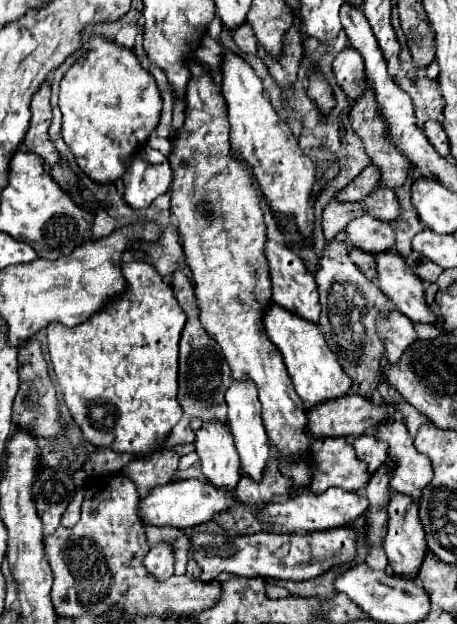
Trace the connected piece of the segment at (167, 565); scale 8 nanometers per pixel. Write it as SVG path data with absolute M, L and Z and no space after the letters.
M159 542L153 546L145 558L145 568L153 572L157 580L167 580L173 574L175 564L175 548L171 542Z

